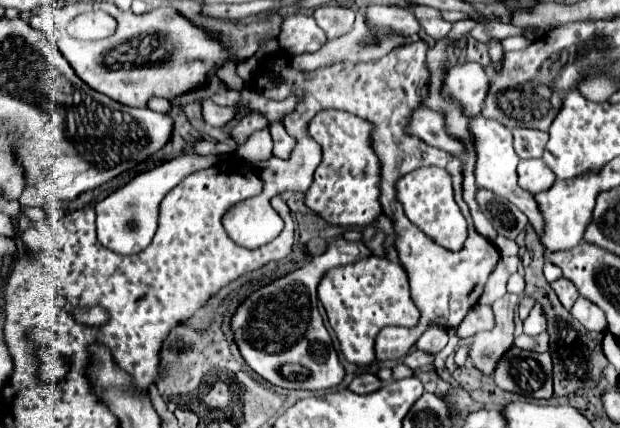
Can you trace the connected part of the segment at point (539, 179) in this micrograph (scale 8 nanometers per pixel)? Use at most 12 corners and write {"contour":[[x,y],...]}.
{"contour":[[521,160],[519,186],[531,194],[555,182],[543,160]]}

